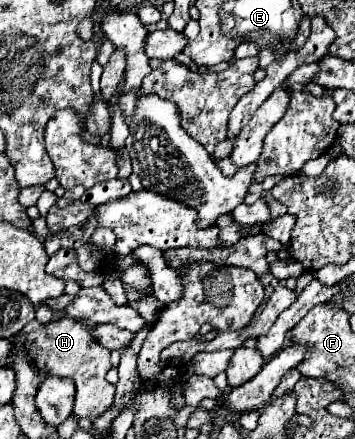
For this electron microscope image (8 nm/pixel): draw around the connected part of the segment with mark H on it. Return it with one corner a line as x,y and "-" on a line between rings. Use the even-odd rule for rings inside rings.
62,318
46,326
42,326
38,320
32,320
24,326
24,332
28,336
28,354
32,356
36,368
42,370
42,376
62,376
76,382
78,400
74,404
74,416
86,416
94,420
112,406
114,386
108,384
104,378
106,372
112,368
110,350
100,346
100,342
96,342
78,320

